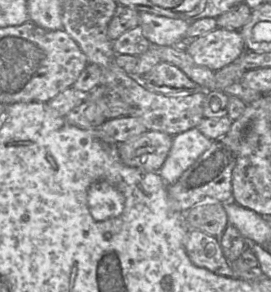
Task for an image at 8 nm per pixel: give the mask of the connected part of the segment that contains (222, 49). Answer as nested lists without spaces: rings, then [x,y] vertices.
[[[222,28],[194,39],[185,48],[197,65],[214,72],[235,62],[245,51],[239,31]]]

